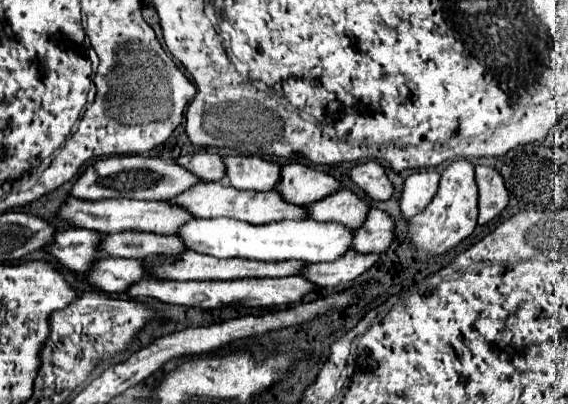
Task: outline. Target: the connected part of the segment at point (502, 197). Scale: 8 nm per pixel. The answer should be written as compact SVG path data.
M477 165L475 167L475 183L479 189L479 217L477 223L483 225L487 221L491 221L493 217L497 217L509 203L509 193L503 185L501 175L491 169L491 167L483 167Z

